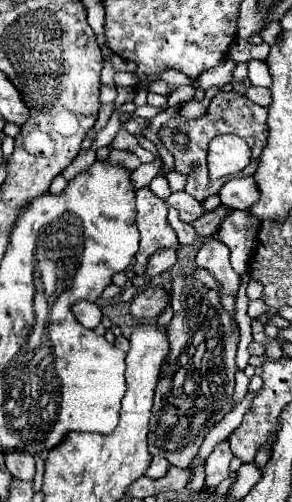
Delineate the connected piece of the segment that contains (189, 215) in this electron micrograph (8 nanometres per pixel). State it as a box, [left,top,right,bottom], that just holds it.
[167,191,205,223]

